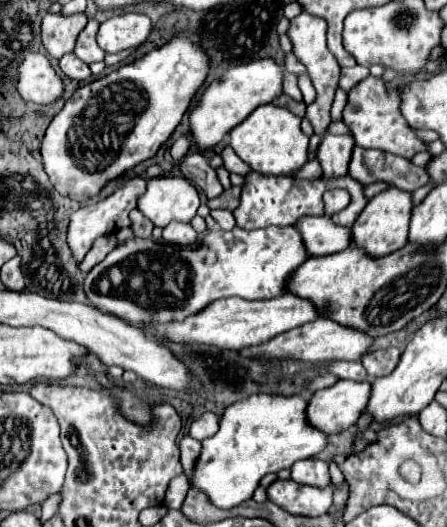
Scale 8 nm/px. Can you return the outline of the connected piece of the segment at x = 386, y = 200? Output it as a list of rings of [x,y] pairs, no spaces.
[[[386,188],[380,194],[376,194],[358,220],[352,226],[352,240],[356,246],[364,248],[370,256],[386,256],[394,250],[400,250],[408,242],[408,226],[410,226],[410,216],[412,216],[412,194],[404,192],[400,188]]]

